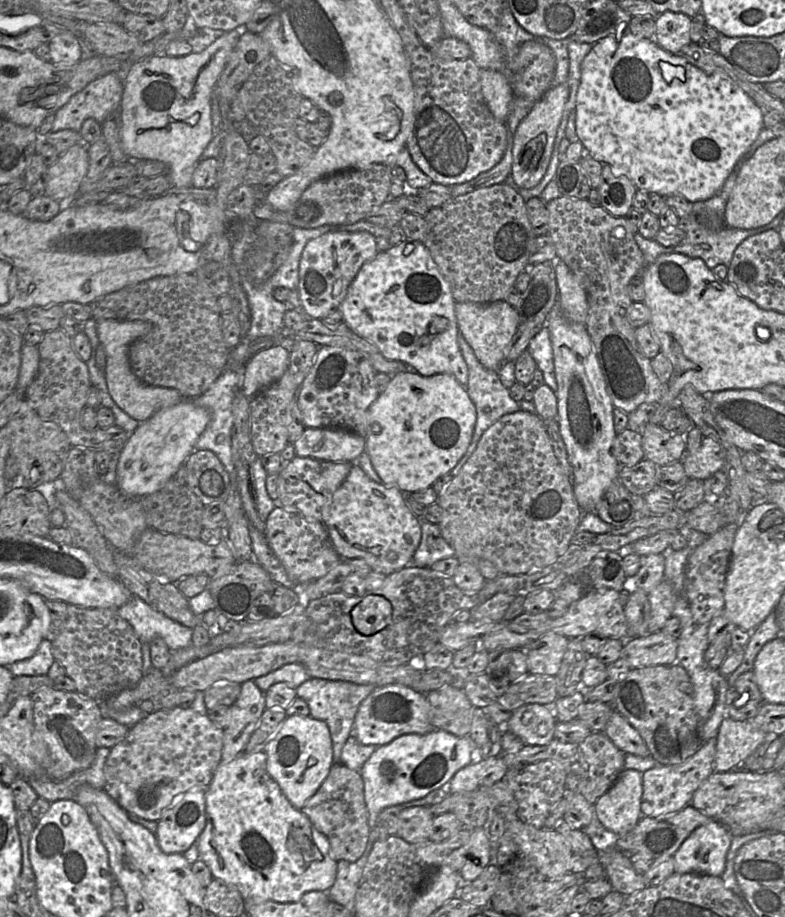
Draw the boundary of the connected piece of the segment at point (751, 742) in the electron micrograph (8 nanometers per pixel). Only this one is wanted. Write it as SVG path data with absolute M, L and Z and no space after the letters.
M723 719L716 737L715 772L737 769L767 740L767 734L752 720Z

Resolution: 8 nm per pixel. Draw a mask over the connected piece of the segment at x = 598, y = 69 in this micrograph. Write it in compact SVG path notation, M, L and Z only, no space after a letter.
M630 31L615 32L593 44L580 66L580 83L576 95L575 131L586 151L603 164L618 167L627 172L638 189L661 195L682 196L691 203L707 200L717 194L737 161L755 142L763 124L763 110L727 75L706 72L690 64L683 56L662 49L654 39L636 36Z

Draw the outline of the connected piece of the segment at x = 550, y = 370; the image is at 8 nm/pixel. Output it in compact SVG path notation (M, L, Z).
M544 326L530 341L527 351L534 358L537 368L542 371L545 385L557 391L554 354L549 329Z

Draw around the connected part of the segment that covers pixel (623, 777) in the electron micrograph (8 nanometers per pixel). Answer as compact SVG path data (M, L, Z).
M624 769L613 786L594 804L596 819L610 836L631 831L640 818L643 794L642 773Z

